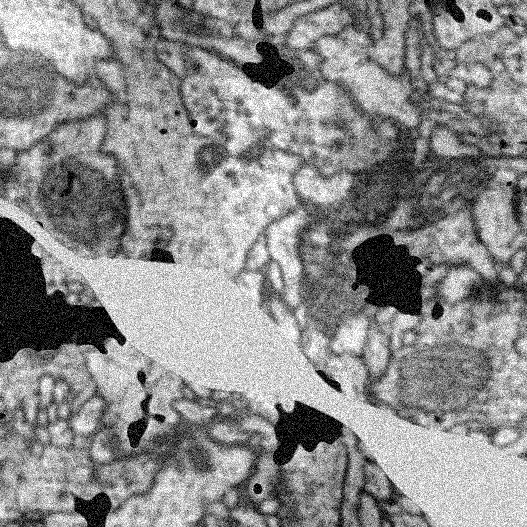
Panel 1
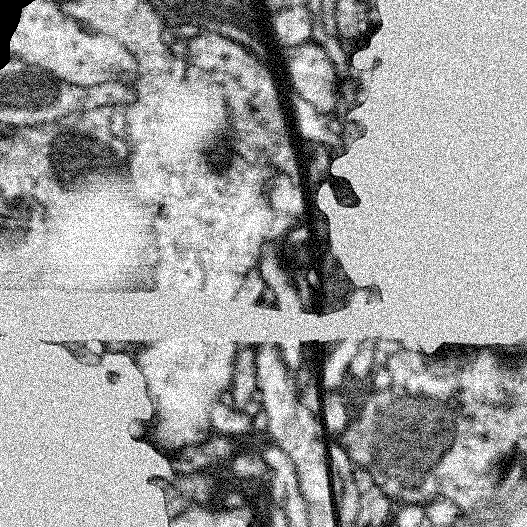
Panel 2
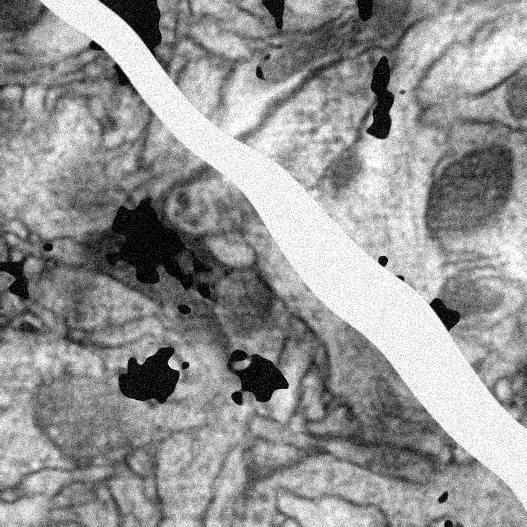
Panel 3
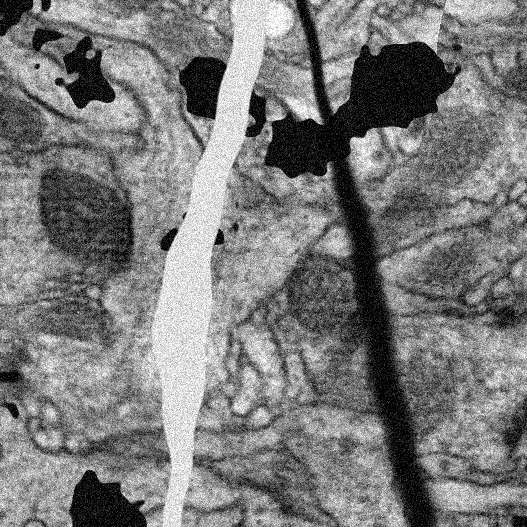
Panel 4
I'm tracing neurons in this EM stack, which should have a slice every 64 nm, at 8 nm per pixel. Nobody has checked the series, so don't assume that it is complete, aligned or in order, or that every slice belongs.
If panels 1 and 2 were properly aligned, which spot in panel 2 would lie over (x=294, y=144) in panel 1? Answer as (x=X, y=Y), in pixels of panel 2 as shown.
(x=263, y=155)

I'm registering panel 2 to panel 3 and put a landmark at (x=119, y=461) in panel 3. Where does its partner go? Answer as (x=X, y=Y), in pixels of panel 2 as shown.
(x=378, y=483)

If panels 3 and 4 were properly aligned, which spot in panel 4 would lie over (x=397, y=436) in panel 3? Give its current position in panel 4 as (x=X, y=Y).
(x=121, y=424)

